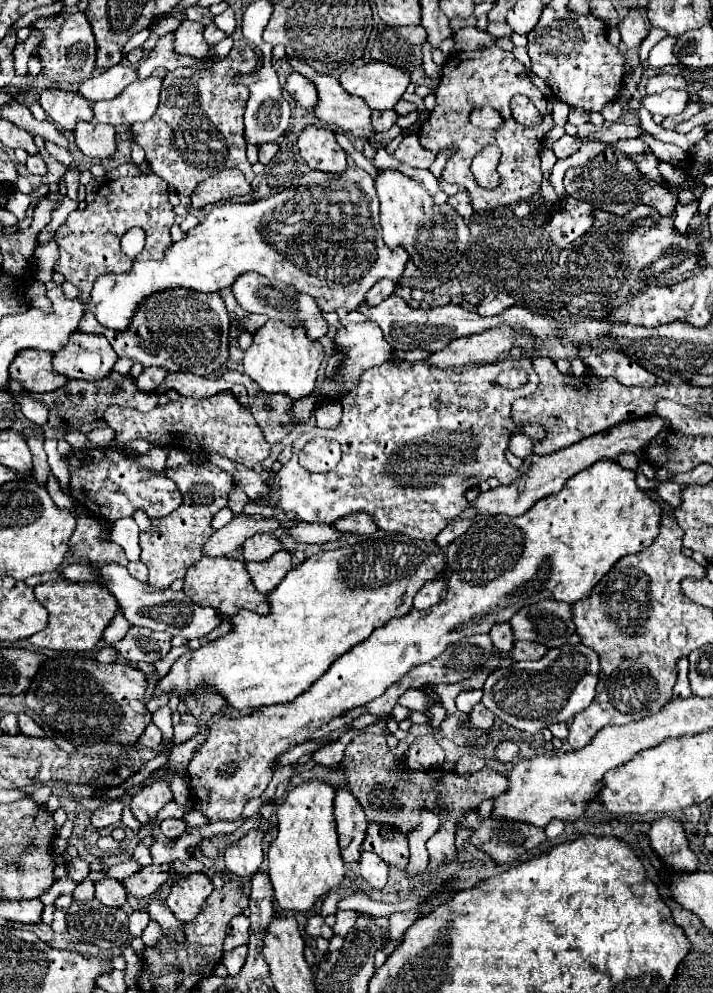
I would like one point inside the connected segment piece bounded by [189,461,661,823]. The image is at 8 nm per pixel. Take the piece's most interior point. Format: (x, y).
(560, 549)

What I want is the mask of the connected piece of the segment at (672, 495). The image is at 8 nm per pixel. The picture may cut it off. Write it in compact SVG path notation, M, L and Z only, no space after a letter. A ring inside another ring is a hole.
M667 481L667 483L661 483L661 485L657 485L657 493L659 493L659 497L667 503L667 505L671 505L673 509L677 509L677 507L681 507L681 487L675 483L675 481Z

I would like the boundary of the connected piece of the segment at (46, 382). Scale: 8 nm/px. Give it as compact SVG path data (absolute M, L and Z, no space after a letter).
M25 349L11 363L11 379L19 379L31 393L49 393L61 389L69 379L59 375L51 365L51 353Z

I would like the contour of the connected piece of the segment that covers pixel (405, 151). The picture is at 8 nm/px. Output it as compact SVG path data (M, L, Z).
M407 135L401 143L399 149L393 153L401 163L409 167L419 167L419 169L429 169L431 163L435 161L435 153L421 147L417 135Z

